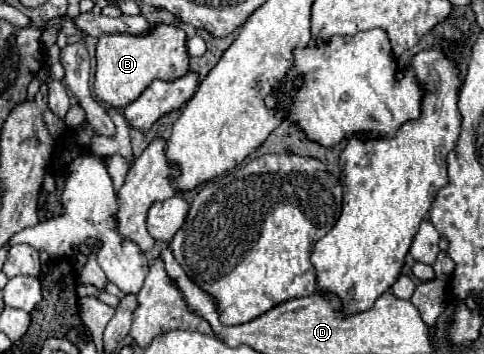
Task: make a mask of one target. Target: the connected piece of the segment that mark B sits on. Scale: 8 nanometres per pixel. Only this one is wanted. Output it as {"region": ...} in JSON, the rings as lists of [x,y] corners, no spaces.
{"region":[[[155,25],[149,35],[135,37],[127,33],[103,35],[96,46],[94,93],[101,102],[116,108],[133,103],[155,79],[175,81],[189,71],[187,39],[175,25]]]}

